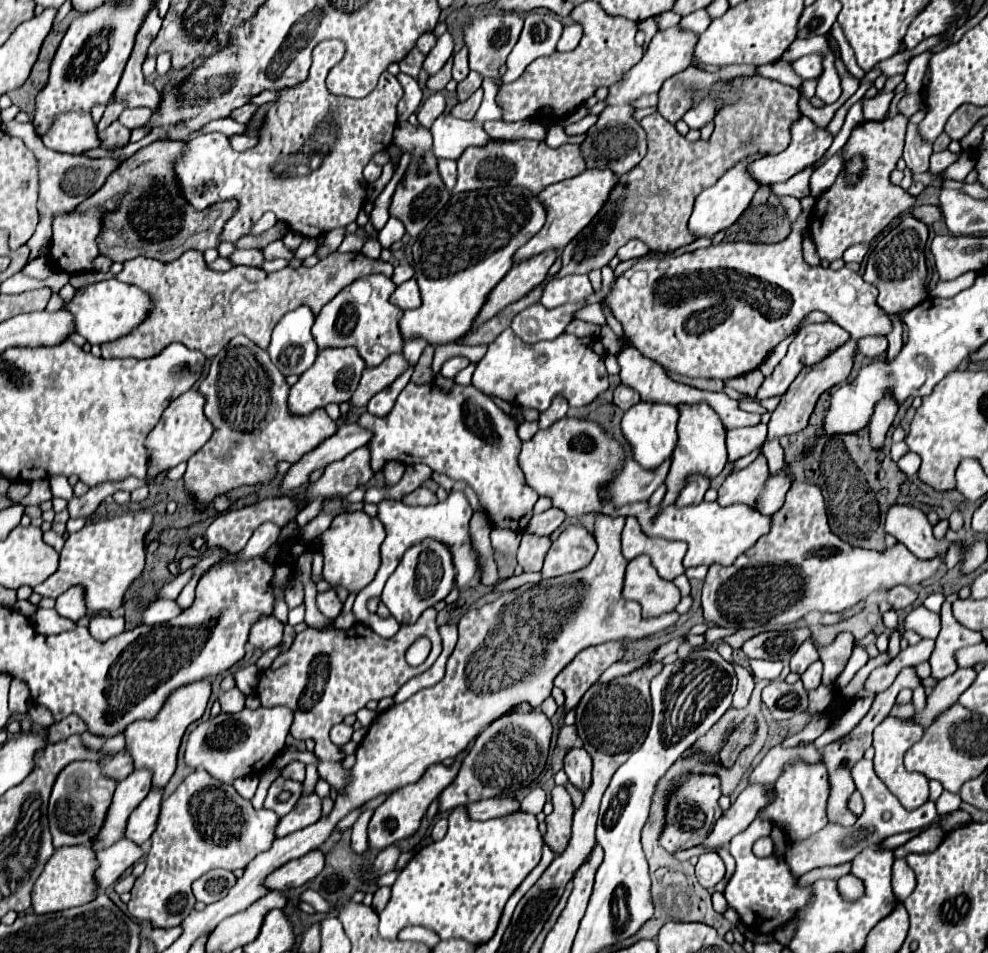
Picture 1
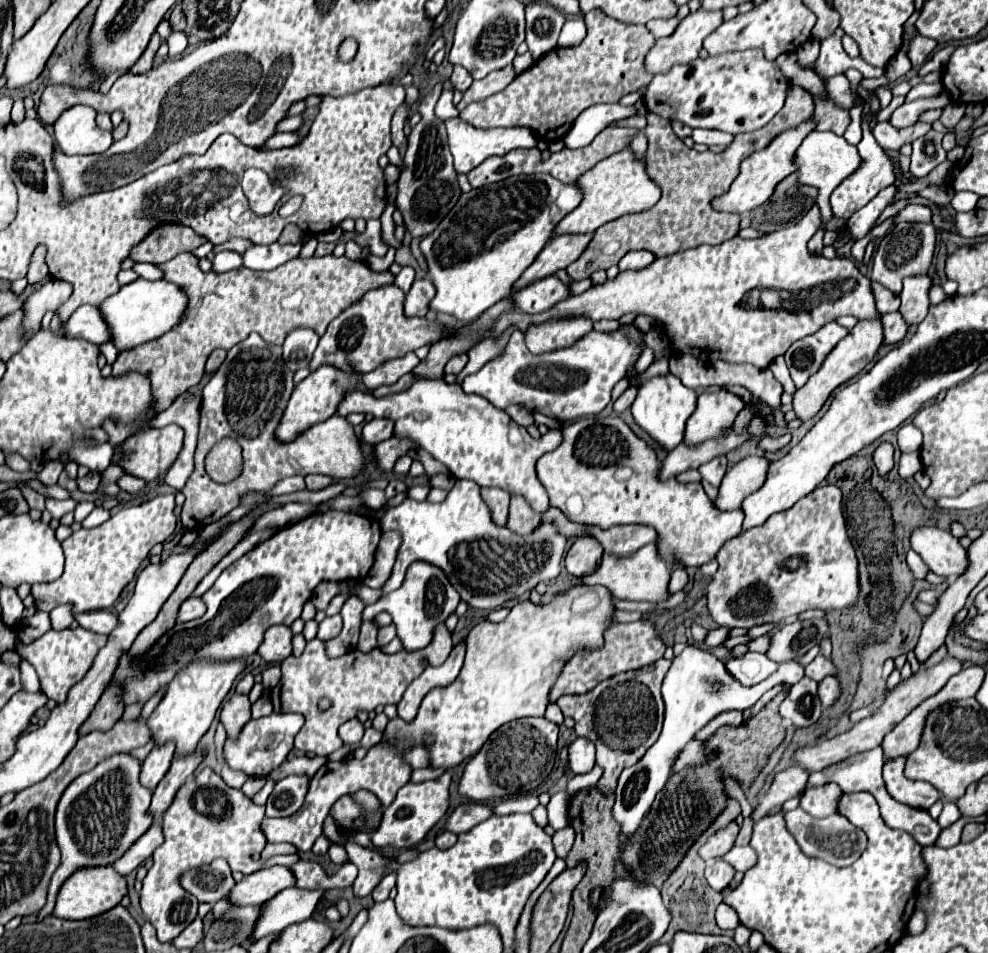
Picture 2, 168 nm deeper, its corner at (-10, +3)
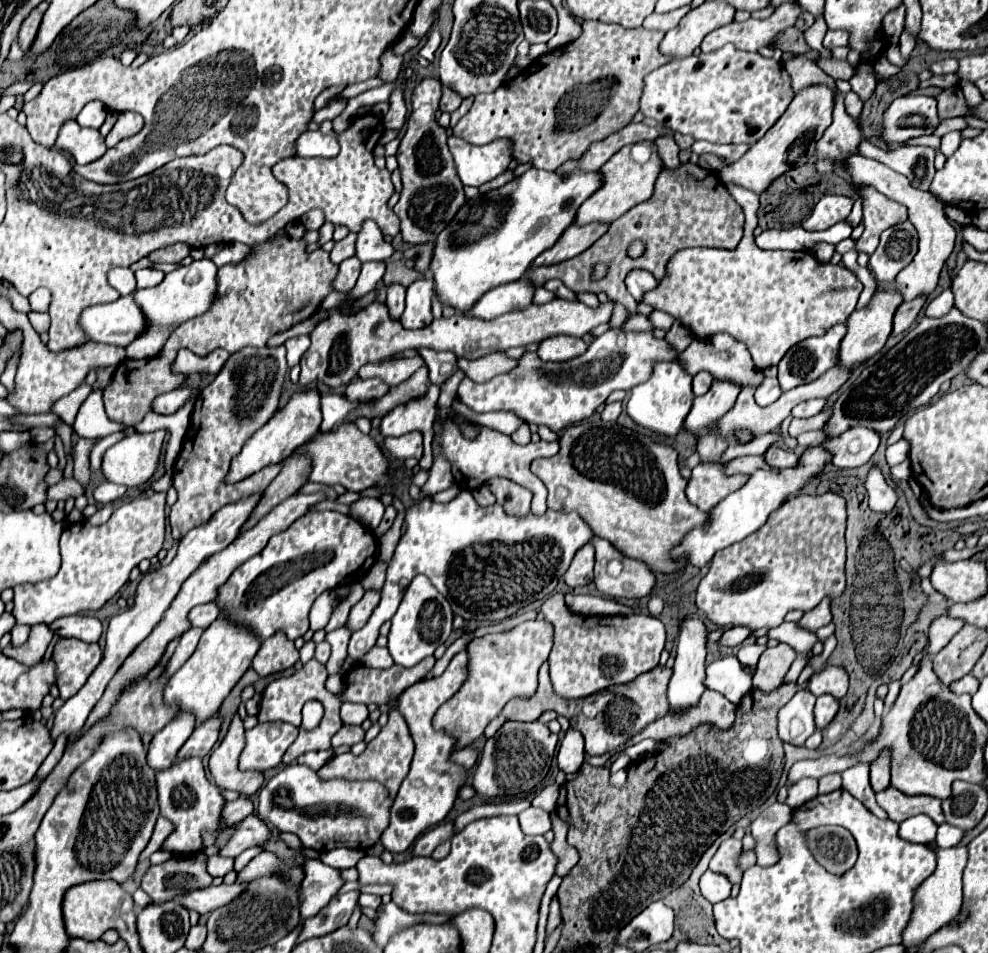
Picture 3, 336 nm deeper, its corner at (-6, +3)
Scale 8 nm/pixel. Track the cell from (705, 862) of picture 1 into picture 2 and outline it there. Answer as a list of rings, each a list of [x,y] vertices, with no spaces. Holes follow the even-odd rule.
[[[716,859],[706,867],[706,881],[714,891],[724,891],[732,877],[734,877],[734,867],[730,863],[726,863],[724,859]]]

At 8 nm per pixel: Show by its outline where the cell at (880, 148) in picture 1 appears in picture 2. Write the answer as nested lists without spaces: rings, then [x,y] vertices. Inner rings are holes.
[[[884,121],[884,123],[876,123],[872,133],[874,133],[874,137],[876,137],[880,147],[898,151],[904,143],[912,143],[914,139],[922,137],[924,133],[928,133],[930,129],[932,129],[932,125],[924,123],[924,121],[920,121],[920,123],[912,125],[912,127],[906,127],[906,129],[896,129],[888,121]]]

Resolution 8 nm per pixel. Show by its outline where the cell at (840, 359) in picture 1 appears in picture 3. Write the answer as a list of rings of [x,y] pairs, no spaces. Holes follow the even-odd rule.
[[[876,289],[872,301],[862,311],[856,311],[848,317],[848,321],[846,321],[848,333],[844,335],[844,339],[840,343],[836,365],[850,369],[850,367],[862,365],[864,361],[874,357],[884,347],[884,343],[892,331],[892,315],[900,303],[902,303],[902,297],[898,293],[888,293],[884,289]]]

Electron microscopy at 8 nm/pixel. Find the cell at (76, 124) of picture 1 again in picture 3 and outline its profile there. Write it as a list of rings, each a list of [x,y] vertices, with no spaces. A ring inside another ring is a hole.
[[[76,119],[64,123],[64,127],[58,133],[56,147],[60,151],[70,153],[78,165],[92,163],[94,159],[106,153],[104,137],[100,135],[100,131],[92,127],[82,127]]]

